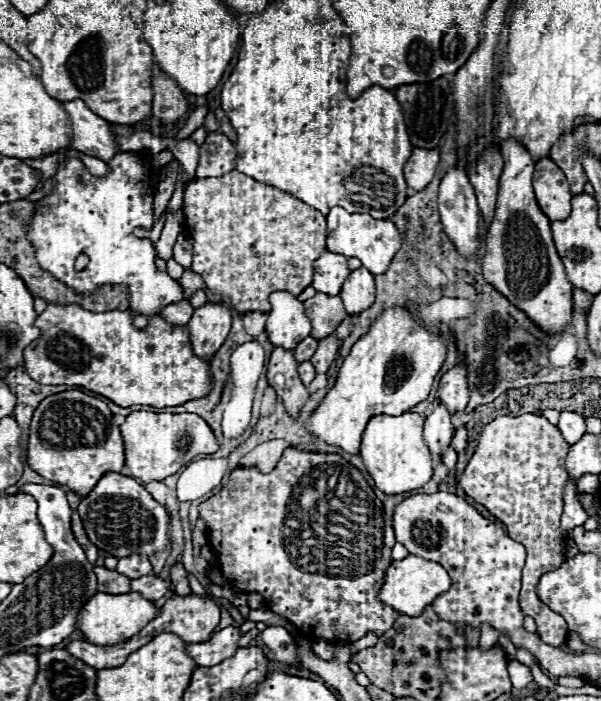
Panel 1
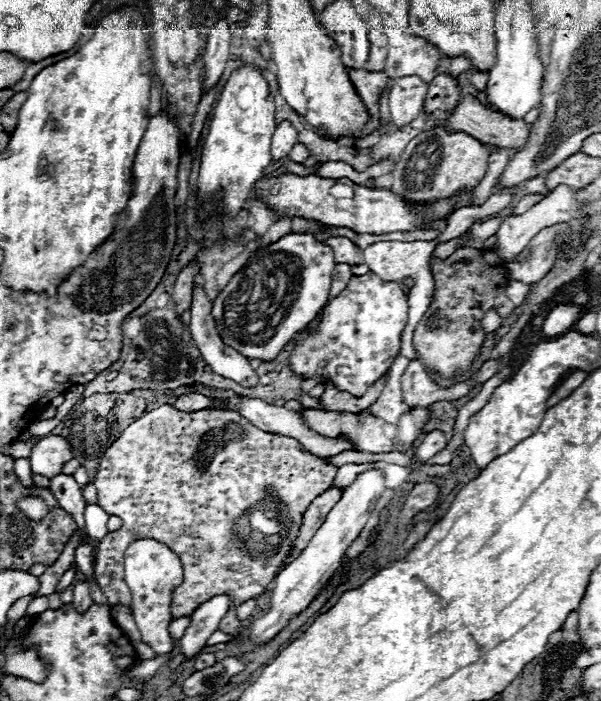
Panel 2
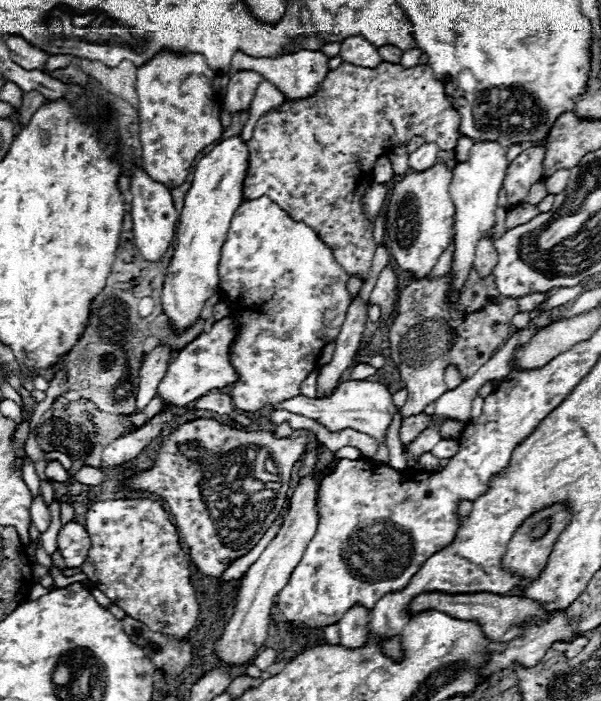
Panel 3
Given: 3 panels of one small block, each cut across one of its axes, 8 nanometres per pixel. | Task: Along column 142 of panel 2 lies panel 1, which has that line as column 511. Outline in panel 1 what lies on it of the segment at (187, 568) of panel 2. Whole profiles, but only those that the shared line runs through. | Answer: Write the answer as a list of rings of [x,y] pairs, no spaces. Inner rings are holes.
[[[540,414],[498,416],[488,422],[478,438],[474,456],[462,472],[458,484],[462,490],[494,514],[508,530],[508,536],[526,546],[526,566],[522,570],[520,608],[538,624],[538,636],[550,646],[562,646],[568,638],[566,620],[554,614],[536,594],[542,574],[556,570],[566,560],[566,544],[558,540],[560,518],[564,512],[564,488],[570,480],[564,460],[568,442],[560,430]]]

